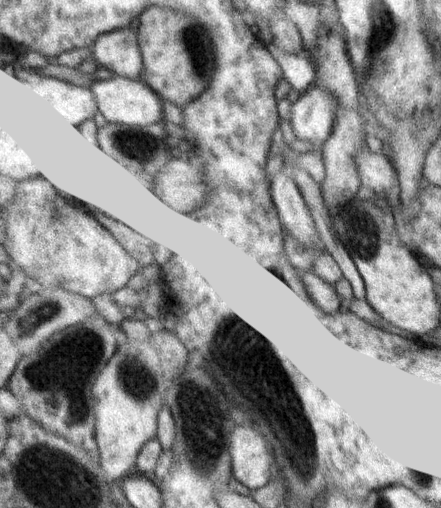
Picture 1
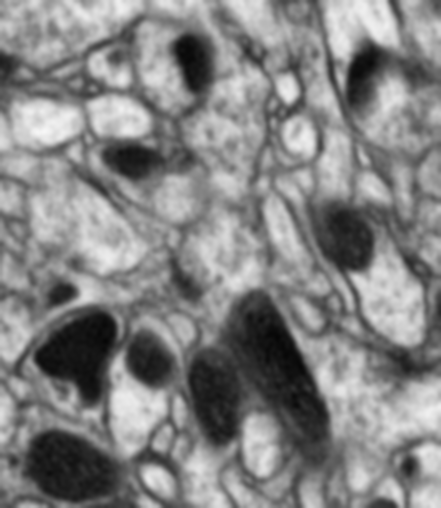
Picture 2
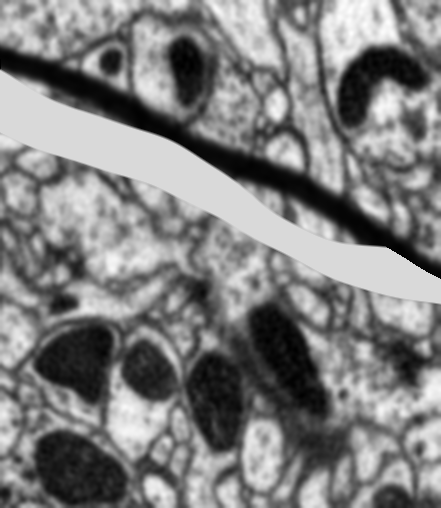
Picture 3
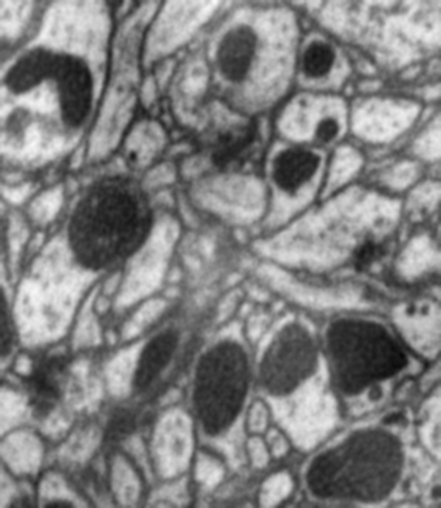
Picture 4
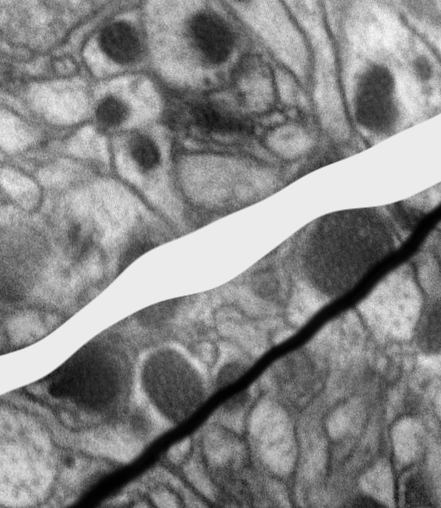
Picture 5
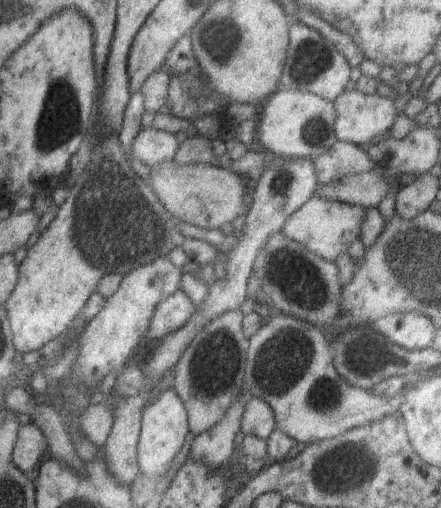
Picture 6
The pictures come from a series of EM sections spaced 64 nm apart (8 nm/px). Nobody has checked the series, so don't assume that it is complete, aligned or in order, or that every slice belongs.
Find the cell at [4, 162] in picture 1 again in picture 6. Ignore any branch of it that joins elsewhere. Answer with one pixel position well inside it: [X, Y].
[357, 118]

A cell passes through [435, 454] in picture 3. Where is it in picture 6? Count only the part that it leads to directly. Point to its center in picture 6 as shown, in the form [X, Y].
[30, 445]

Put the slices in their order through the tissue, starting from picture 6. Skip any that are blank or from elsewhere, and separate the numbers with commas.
6, 5, 4, 3, 2, 1

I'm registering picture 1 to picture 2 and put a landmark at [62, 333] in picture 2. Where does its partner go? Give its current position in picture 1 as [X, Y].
[51, 350]

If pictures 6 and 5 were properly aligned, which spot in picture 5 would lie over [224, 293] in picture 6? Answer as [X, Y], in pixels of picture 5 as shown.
[236, 323]

